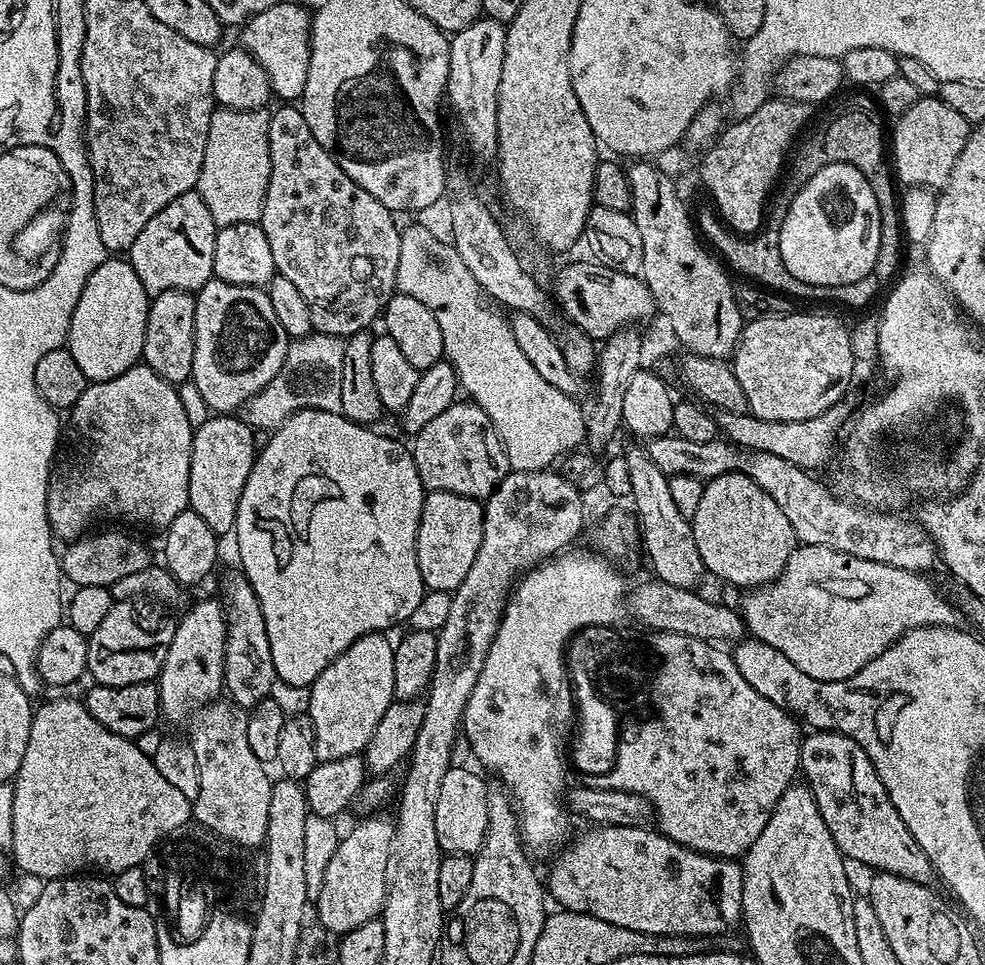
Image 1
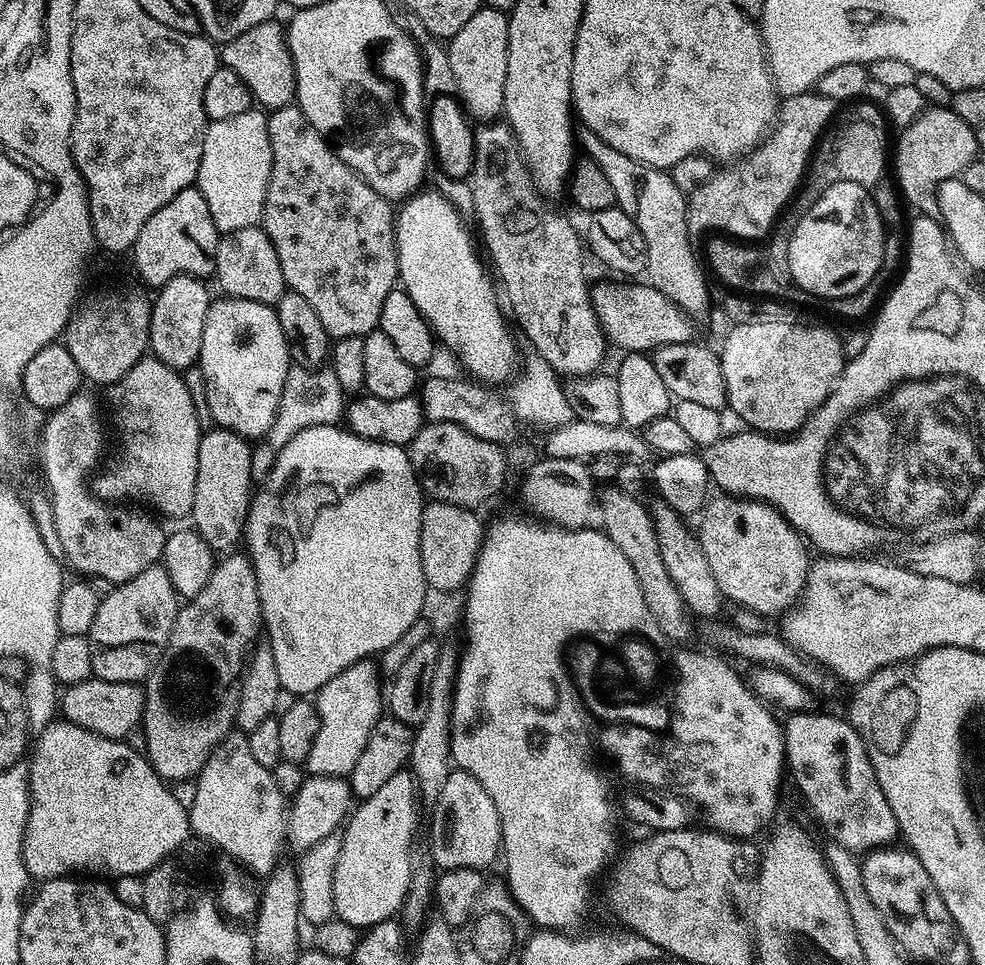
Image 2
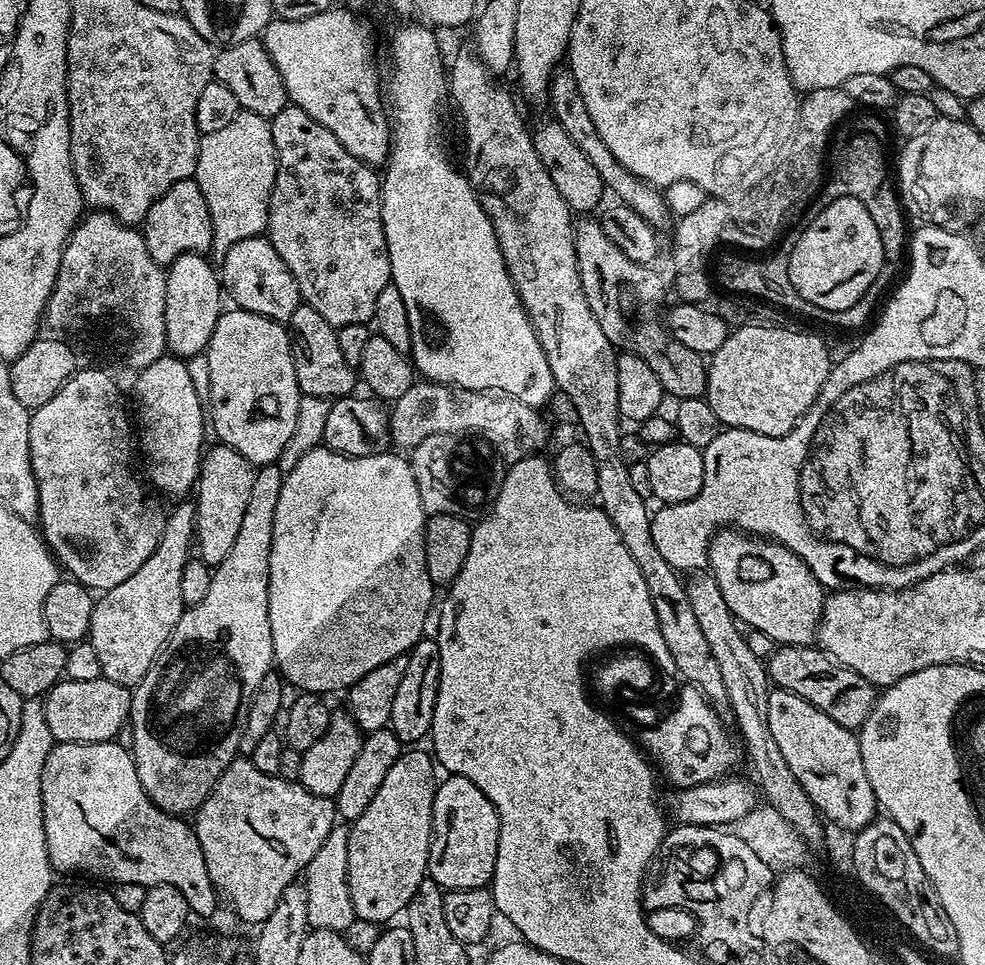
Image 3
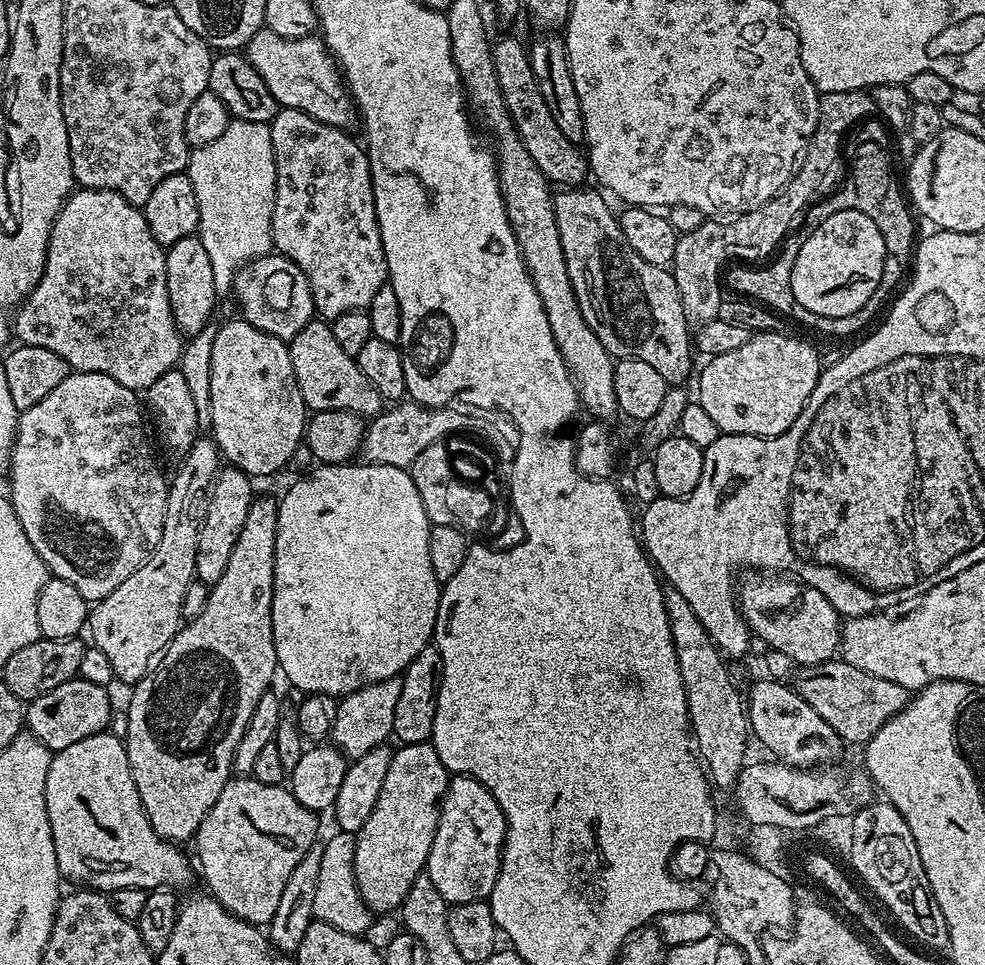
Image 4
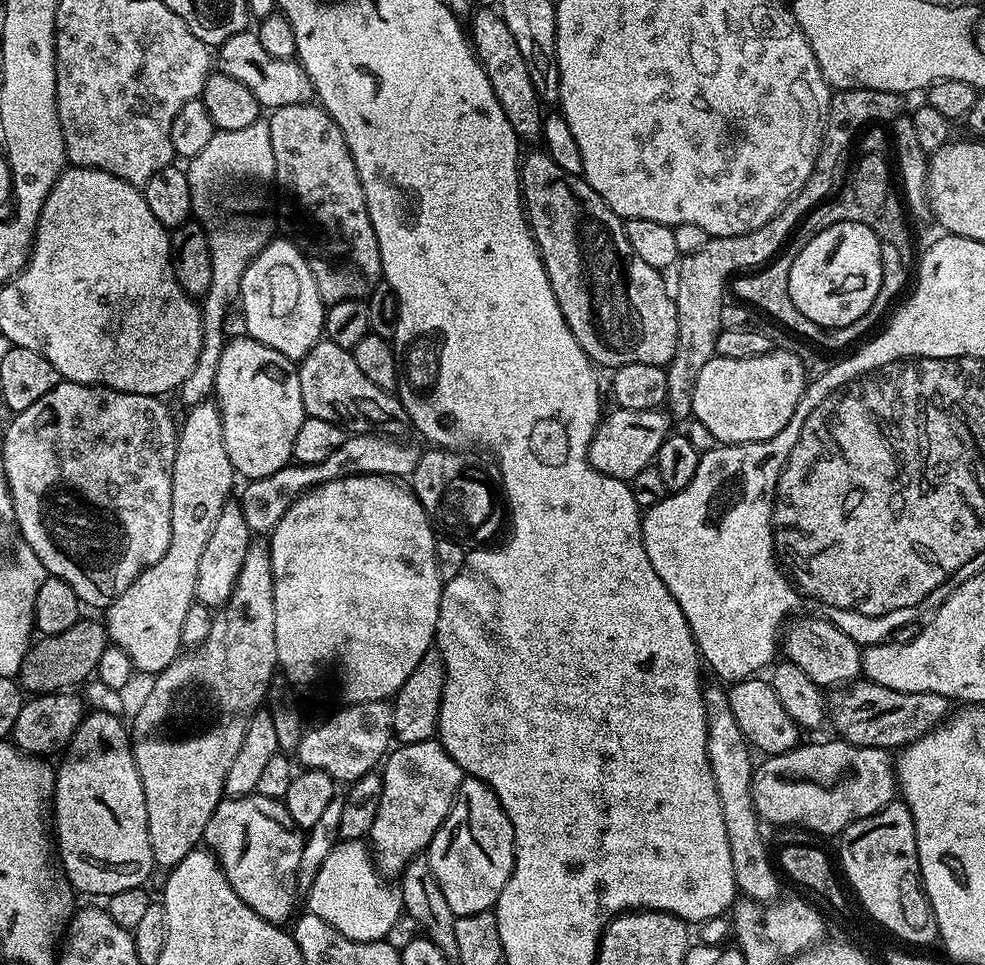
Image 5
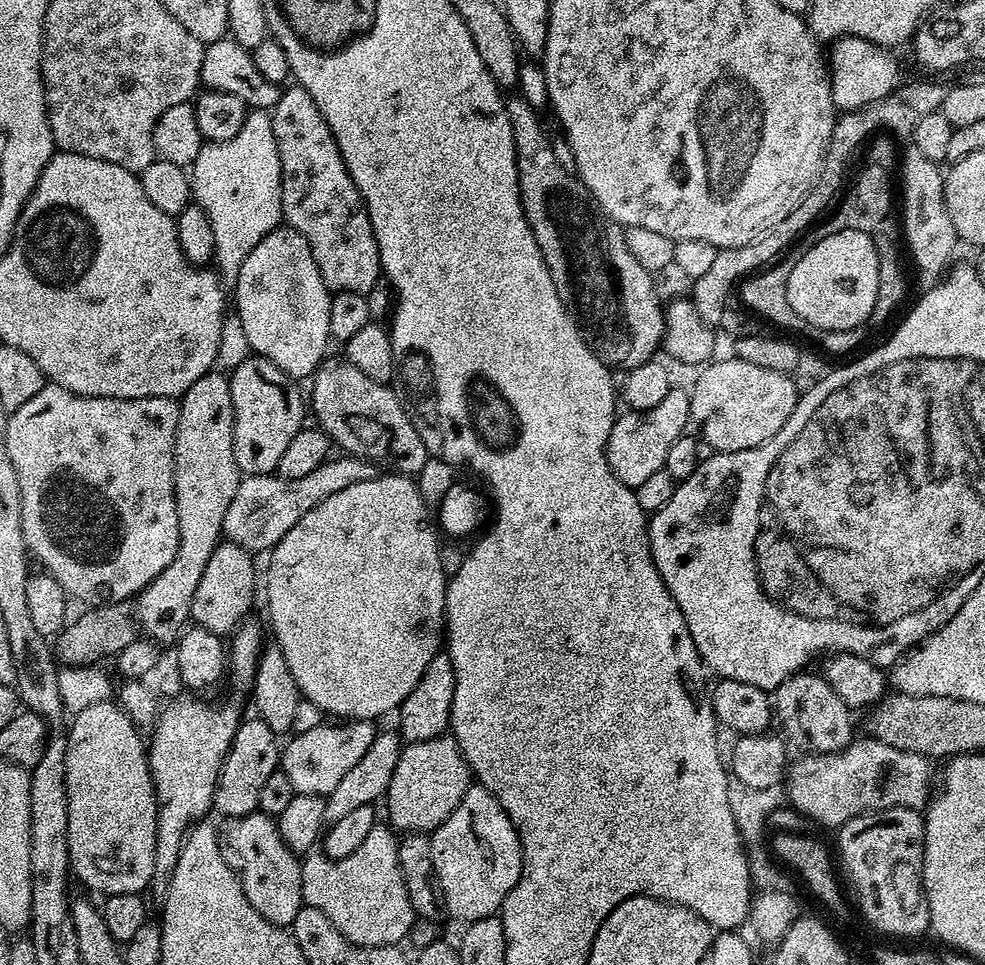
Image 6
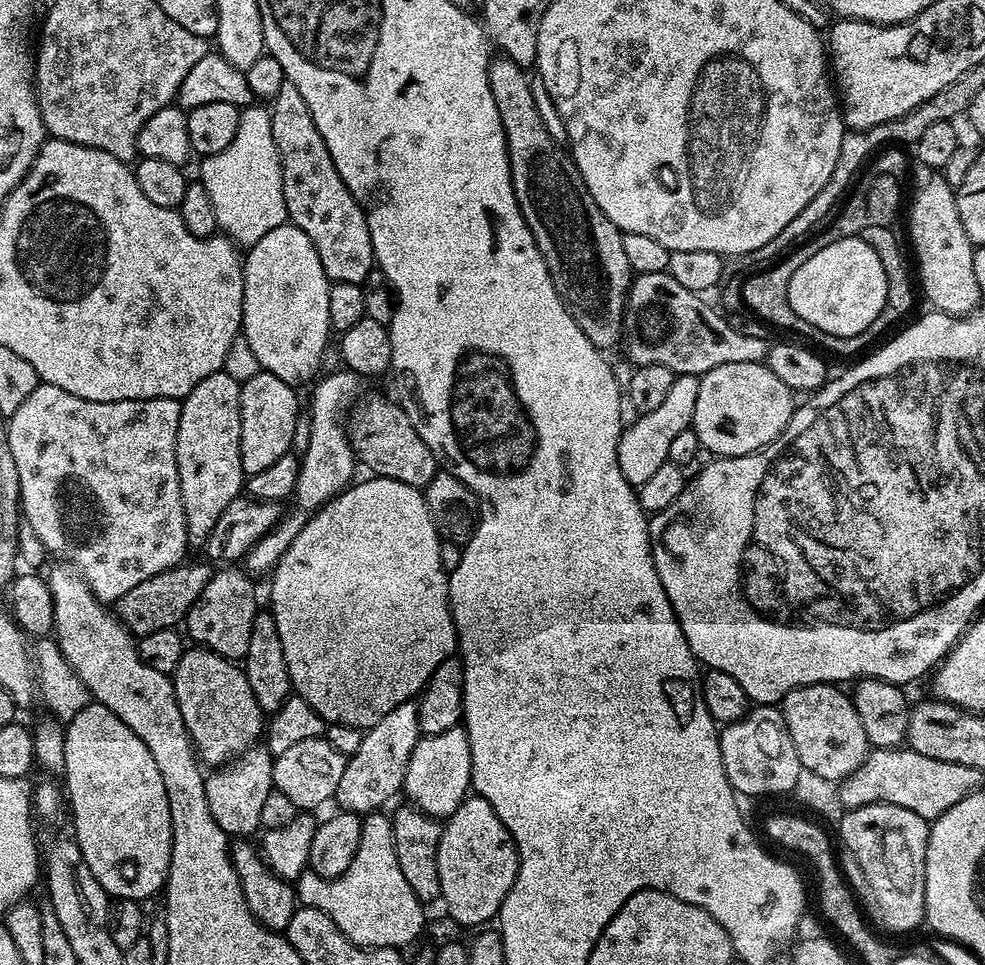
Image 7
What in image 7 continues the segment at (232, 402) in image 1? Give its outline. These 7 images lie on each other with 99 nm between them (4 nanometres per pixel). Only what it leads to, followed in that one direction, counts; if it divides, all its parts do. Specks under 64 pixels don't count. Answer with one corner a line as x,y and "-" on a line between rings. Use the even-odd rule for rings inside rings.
263,370
256,373
240,386
240,457
248,476
266,470
278,458
289,455
292,439
296,436
296,415
301,415
302,404
296,401
297,389
282,382
274,374

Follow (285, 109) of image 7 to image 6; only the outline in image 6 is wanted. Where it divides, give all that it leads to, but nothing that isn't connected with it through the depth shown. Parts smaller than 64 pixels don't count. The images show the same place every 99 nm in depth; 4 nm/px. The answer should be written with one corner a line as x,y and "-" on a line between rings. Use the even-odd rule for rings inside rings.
299,86
291,87
285,87
281,91
278,102
270,109
274,142
278,142
280,159
280,215
287,227
302,234
302,238
306,238
310,254
314,254
314,262
318,262
322,282
329,290
333,293
366,294
376,285
377,280
381,279
382,269
378,242
374,238
364,199
360,197
358,186
354,186
354,178
350,178
346,170
346,162
338,150
338,142
326,118
322,118
322,110
314,106
314,98
310,98
306,89

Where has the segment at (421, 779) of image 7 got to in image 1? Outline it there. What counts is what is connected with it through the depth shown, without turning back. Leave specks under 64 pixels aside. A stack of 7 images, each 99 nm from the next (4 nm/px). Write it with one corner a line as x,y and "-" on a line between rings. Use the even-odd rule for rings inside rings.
380,814
369,815
369,820
343,833
330,866
326,866
326,878
322,878
322,890
314,897
314,908
316,904
315,919
328,931
343,934
381,915
388,889
386,864
396,826
389,817
376,815

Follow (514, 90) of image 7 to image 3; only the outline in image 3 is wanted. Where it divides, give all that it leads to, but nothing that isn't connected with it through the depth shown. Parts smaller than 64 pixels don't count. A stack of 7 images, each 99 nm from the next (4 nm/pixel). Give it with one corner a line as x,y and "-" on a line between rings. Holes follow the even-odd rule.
584,218
575,225
576,257
578,258
578,278
582,282
582,290
586,294
586,302
590,310
594,310
594,318
598,318
598,326
610,338
612,347
620,352
633,352
658,374
658,382
663,386
669,397
676,396
677,401
695,396
703,397
708,391
708,366
705,357
699,356
694,350
682,346
678,338
668,331
665,320
666,303
664,304
664,280
655,272
655,267
638,262
630,262
610,238
602,230
599,219

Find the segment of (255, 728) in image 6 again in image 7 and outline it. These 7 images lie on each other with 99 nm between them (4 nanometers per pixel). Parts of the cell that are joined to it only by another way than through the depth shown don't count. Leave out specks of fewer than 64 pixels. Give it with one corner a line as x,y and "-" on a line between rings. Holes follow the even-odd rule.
253,746
248,748
228,763
219,765
215,769
213,776
209,775
205,779
206,802
210,802
210,814
214,814
214,822
222,826
222,830
229,838
252,838
255,832
261,831
260,819
262,818
262,806
264,805
266,794
274,791
272,783
272,761
274,757
267,747

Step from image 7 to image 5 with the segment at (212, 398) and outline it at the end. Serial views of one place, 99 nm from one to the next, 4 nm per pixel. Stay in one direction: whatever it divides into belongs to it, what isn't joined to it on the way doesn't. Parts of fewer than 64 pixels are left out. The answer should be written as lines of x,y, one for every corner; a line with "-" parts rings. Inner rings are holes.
215,399
203,400
187,409
178,428
174,474
172,475
172,509
170,510
170,546
166,554
147,568
106,609
107,639
126,650
137,673
155,674
166,670
181,655
182,621
196,599
198,562
222,506
229,503
234,469
226,454
222,438
222,414

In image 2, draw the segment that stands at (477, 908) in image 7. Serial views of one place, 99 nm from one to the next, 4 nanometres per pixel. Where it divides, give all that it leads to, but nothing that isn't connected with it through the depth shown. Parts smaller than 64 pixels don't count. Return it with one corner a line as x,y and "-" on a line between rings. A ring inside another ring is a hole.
459,770
449,771
442,794
438,794
435,804
431,805
432,812
432,860
437,869
478,868
488,870
492,863
497,863
502,852
500,843
500,819
498,810
494,810
494,802
486,790
482,790
482,782
470,774

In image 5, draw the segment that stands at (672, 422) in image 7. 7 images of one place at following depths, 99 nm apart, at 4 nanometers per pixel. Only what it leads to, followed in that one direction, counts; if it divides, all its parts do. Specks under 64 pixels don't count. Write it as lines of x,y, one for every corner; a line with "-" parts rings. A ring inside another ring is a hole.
613,407
613,412
601,419
596,428
594,438
588,447
588,457
594,466
602,474
610,478
630,482
644,468
649,467
655,461
662,442
670,435
670,416
667,411
660,408
650,410
626,410

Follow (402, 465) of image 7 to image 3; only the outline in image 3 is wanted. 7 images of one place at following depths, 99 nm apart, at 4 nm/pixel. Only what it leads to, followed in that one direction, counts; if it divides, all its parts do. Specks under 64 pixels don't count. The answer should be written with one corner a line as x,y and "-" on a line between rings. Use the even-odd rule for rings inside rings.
301,302
298,310
290,314
286,327
292,338
294,374
298,378
298,386
303,395
317,396
331,402
339,400
341,396
351,396
357,391
357,369
348,364
346,358
342,358
342,349
338,347
336,329
330,326
330,322
326,322
326,318
322,318
322,314
318,314
318,310

